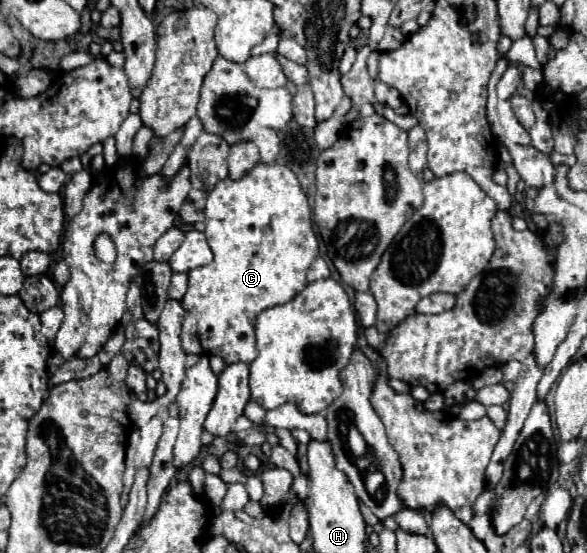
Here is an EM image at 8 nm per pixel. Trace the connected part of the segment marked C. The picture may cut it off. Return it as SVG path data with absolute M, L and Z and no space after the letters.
M257 163L247 175L243 175L241 179L231 179L231 177L227 177L227 179L223 179L223 181L219 181L217 185L215 185L215 189L209 193L209 197L207 197L207 205L205 205L205 235L207 235L207 243L209 243L209 247L213 249L213 261L209 263L209 265L205 265L205 267L197 267L197 269L191 269L189 271L189 287L187 287L187 293L185 293L185 297L181 299L181 305L183 305L183 309L187 311L187 313L191 313L195 319L197 319L197 333L199 333L199 341L201 341L201 347L203 347L203 353L207 353L207 355L217 355L217 357L221 357L221 359L225 359L227 363L237 363L237 361L243 361L243 363L251 363L255 357L257 357L257 349L255 349L255 317L263 311L263 309L269 309L269 307L275 307L275 305L283 305L283 303L287 303L287 301L291 301L297 293L301 293L303 289L305 289L305 285L307 285L307 277L305 277L305 273L307 273L307 269L311 267L311 263L315 261L315 257L319 255L319 241L317 241L317 235L315 235L315 231L313 231L313 226L316 226L316 230L318 232L319 239L323 241L323 237L321 237L321 233L319 233L319 227L317 227L317 223L313 221L313 208L312 208L312 218L311 218L311 209L309 209L309 201L307 201L307 195L301 191L301 187L299 187L299 181L297 181L297 177L295 177L295 173L289 169L289 167L285 167L285 165L279 165L279 163L271 163L271 165L267 165L267 163Z

